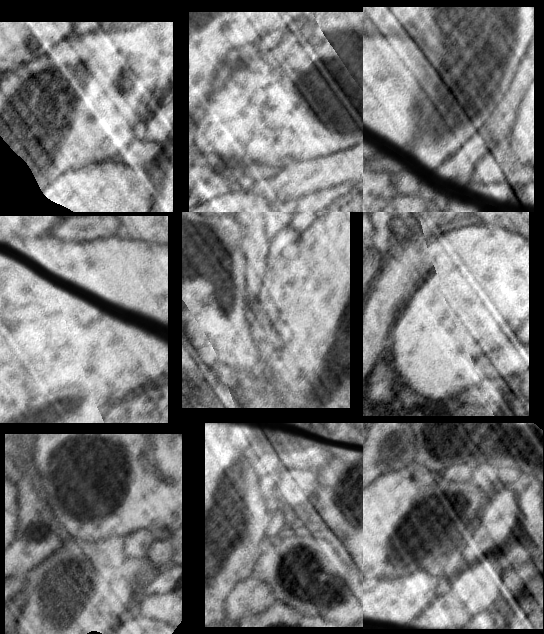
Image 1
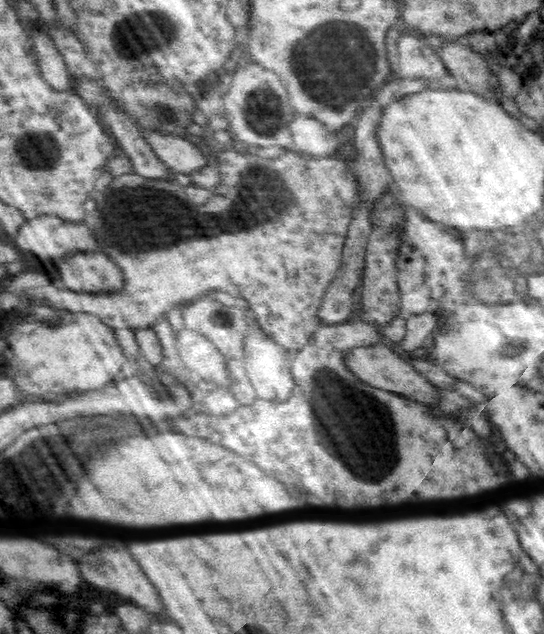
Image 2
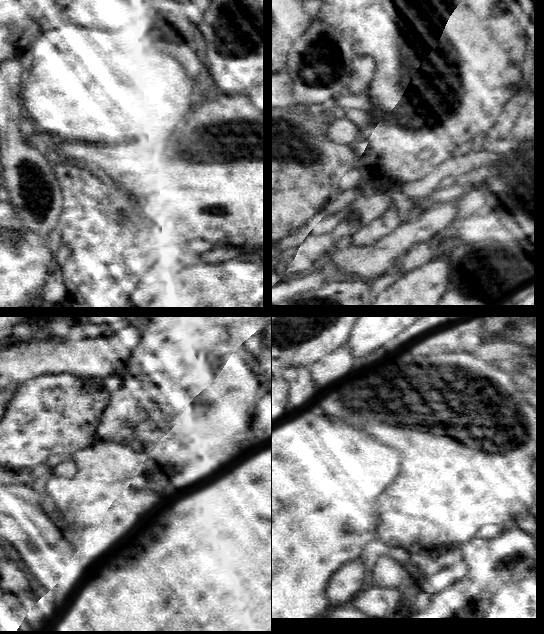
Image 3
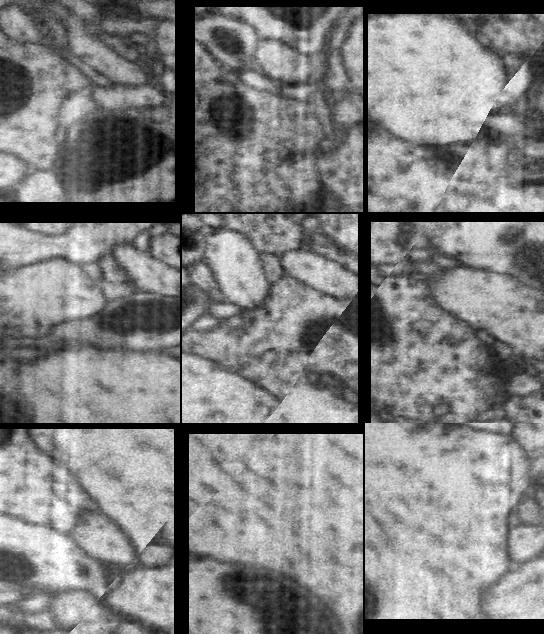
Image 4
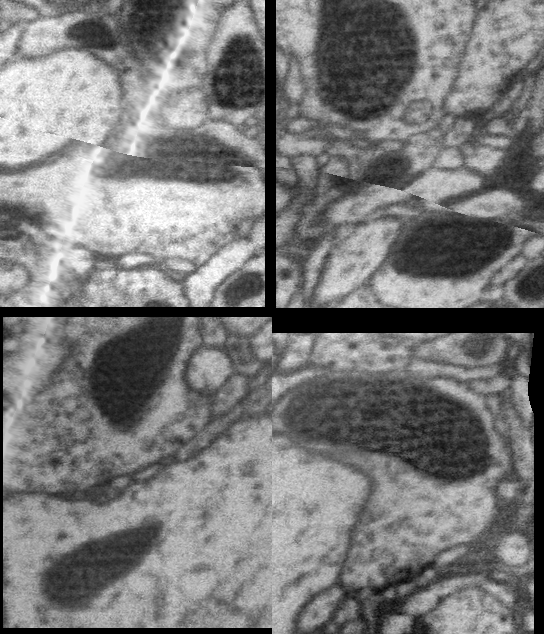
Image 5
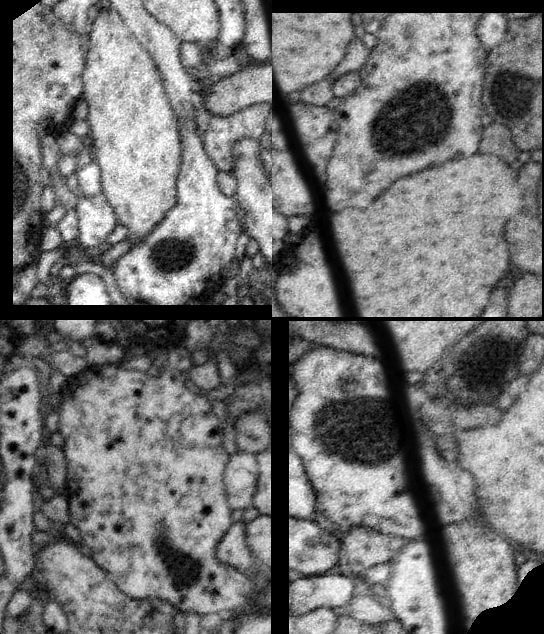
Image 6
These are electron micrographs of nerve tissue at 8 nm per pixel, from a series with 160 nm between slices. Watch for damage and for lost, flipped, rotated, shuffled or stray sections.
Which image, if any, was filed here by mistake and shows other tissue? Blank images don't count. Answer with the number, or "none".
6

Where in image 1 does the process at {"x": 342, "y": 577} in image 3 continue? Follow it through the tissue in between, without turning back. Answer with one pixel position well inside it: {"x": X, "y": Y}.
{"x": 102, "y": 223}

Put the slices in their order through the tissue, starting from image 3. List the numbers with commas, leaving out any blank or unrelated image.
3, 5, 1, 2, 4

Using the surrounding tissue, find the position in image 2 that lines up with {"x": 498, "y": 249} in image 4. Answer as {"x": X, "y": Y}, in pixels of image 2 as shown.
{"x": 487, "y": 365}

